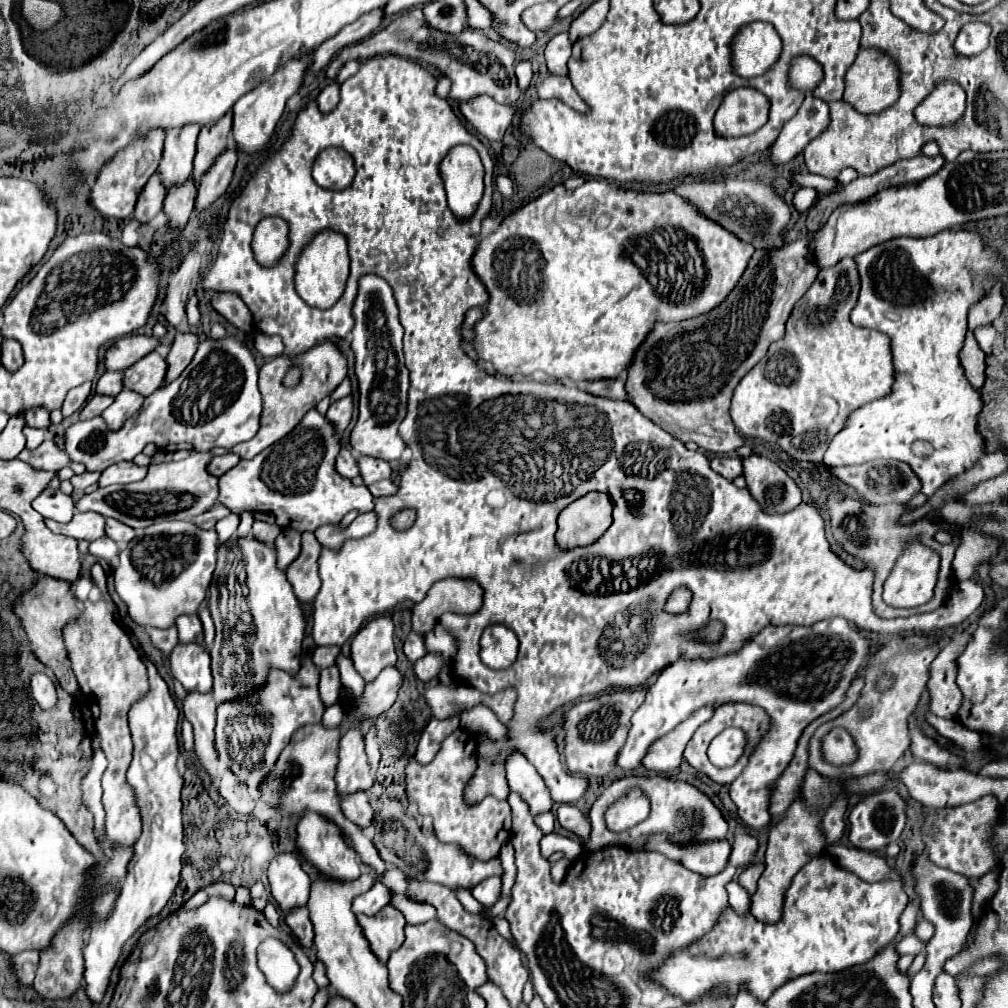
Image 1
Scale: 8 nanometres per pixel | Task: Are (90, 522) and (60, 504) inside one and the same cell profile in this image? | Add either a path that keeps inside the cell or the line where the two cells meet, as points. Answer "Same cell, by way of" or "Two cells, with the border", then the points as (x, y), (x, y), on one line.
Two cells, with the border (44, 519), (53, 520), (54, 522), (65, 524), (69, 523), (69, 521), (73, 519), (73, 515), (75, 515), (77, 511)

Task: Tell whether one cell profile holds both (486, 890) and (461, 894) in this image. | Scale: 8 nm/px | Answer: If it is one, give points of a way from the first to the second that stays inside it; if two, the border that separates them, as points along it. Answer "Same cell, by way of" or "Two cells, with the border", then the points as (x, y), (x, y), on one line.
Two cells, with the border (472, 890), (473, 897), (486, 910)

